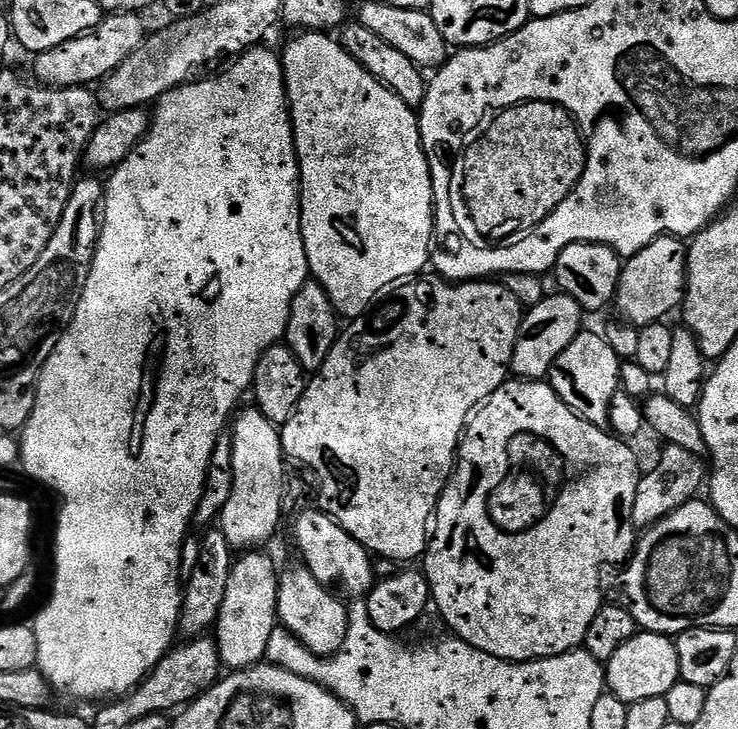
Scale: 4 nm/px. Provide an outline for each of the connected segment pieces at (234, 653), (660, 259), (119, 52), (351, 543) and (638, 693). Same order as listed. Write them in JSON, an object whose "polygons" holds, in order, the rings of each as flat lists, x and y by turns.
{"polygons":[[[252,550,235,561,232,572,226,582,226,592,222,598,220,613,214,625,214,639,216,649,220,652,220,663,228,670,243,670,253,668,255,664,261,663,268,655,268,643,270,634,278,627,277,619,277,585,278,571,272,565,268,556,263,556,263,551]],[[661,236,638,254,627,257,620,269,614,308,617,308,632,326,659,324,684,302,688,254,683,239]],[[136,12,108,14,100,25,85,36,74,38,49,52,41,52,35,57,36,76,41,85,49,88,78,88,92,86,104,79,138,51,146,39,144,24]],[[315,511,302,513,292,528,296,535,296,548,304,559,301,560,303,567,308,568,320,584,333,589,341,588,346,595,356,596,352,598,367,597,377,579,376,572,372,569,373,557,349,532,342,530,327,512]],[[641,631,631,636,626,646,622,646,622,650,618,650,618,654,606,662,607,691,626,705,664,697,678,683,681,683,681,679,675,639,659,636,657,632]]]}

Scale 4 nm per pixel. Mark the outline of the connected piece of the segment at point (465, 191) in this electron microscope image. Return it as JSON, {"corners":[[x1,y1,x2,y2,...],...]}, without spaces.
{"corners":[[524,106,522,110,514,110,514,112,506,114,504,118,486,120,486,126,476,124,476,129,471,130,470,143,463,149,459,159,460,158,460,161,458,159,455,161,452,174,450,197,452,196,453,217,451,216,451,219,454,221,459,235,463,237,469,245,483,246,486,248,503,248,510,244,517,244,518,241,526,239,529,233,533,232,543,220,547,219,553,210,575,190,576,184,580,181,584,173,586,141,580,128,572,121,572,118,570,118,566,112,560,112,560,108,556,108,556,106]]}

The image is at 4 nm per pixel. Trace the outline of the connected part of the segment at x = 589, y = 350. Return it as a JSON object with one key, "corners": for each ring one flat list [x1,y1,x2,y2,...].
{"corners":[[581,331,580,335,558,354,550,373,552,389,572,412,587,424,608,424,610,402,616,392,621,391,620,366,622,359,614,352,603,335]]}

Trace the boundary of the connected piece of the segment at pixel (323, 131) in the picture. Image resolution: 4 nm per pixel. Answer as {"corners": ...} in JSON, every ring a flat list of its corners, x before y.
{"corners":[[308,30,297,40,292,40,282,51,284,65,284,94,288,98,288,114,292,122,292,141,296,147,296,162,300,165,300,233,304,239,304,249,308,259,309,273,315,283,321,284,324,293,330,298,333,308,341,317,355,318,364,315,387,293,397,286,419,277,420,272,430,264,434,247,432,241,432,196,434,189,428,171,428,156,426,149,420,144,420,126,418,116,413,109,402,102,361,66,347,52,339,39,330,37,320,30]]}

